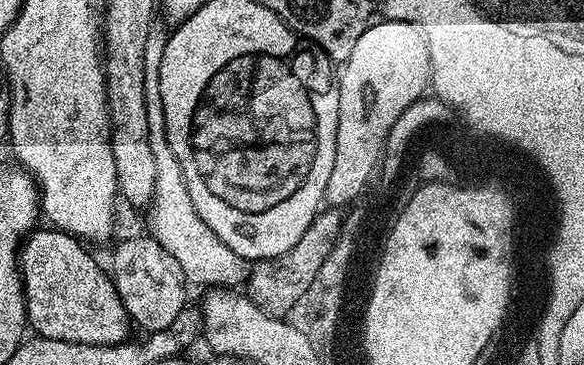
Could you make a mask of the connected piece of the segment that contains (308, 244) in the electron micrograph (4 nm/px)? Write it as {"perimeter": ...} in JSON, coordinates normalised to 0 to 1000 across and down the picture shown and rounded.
{"perimeter":[[[575,570],[548,575],[541,600],[527,616],[526,633],[498,688],[481,701],[435,718],[420,778],[423,811],[432,819],[432,827],[461,868],[486,871],[553,740],[553,723],[579,655],[587,603],[586,581]]]}

